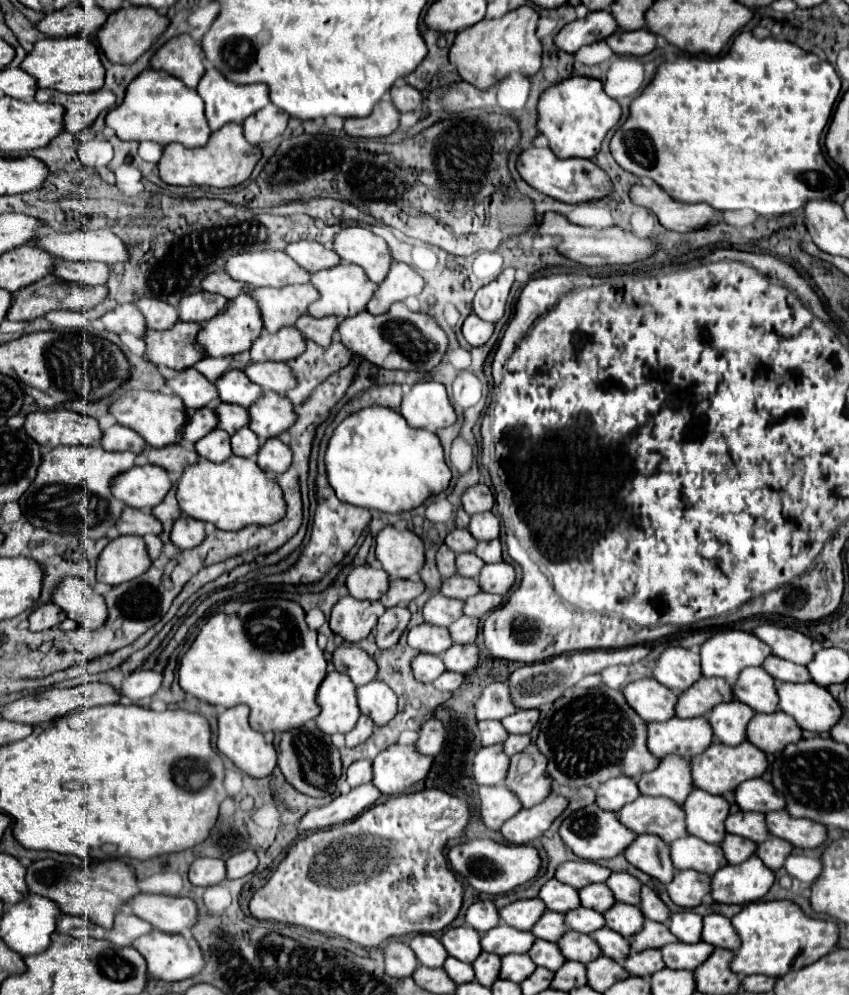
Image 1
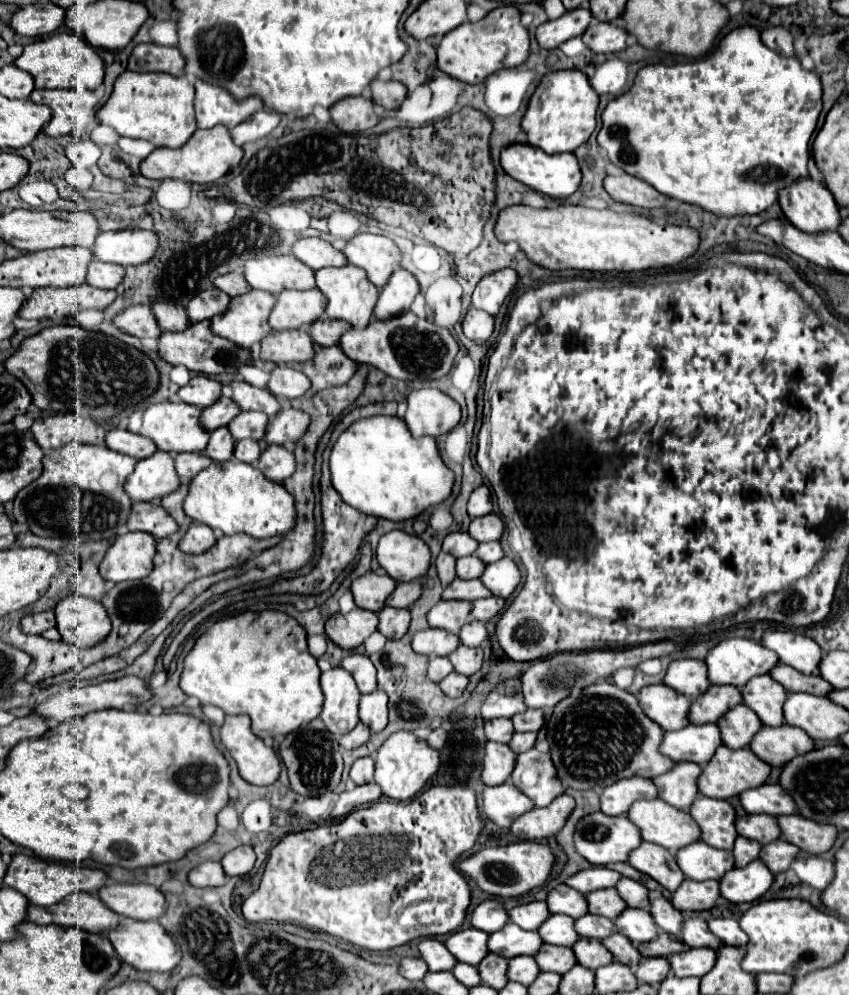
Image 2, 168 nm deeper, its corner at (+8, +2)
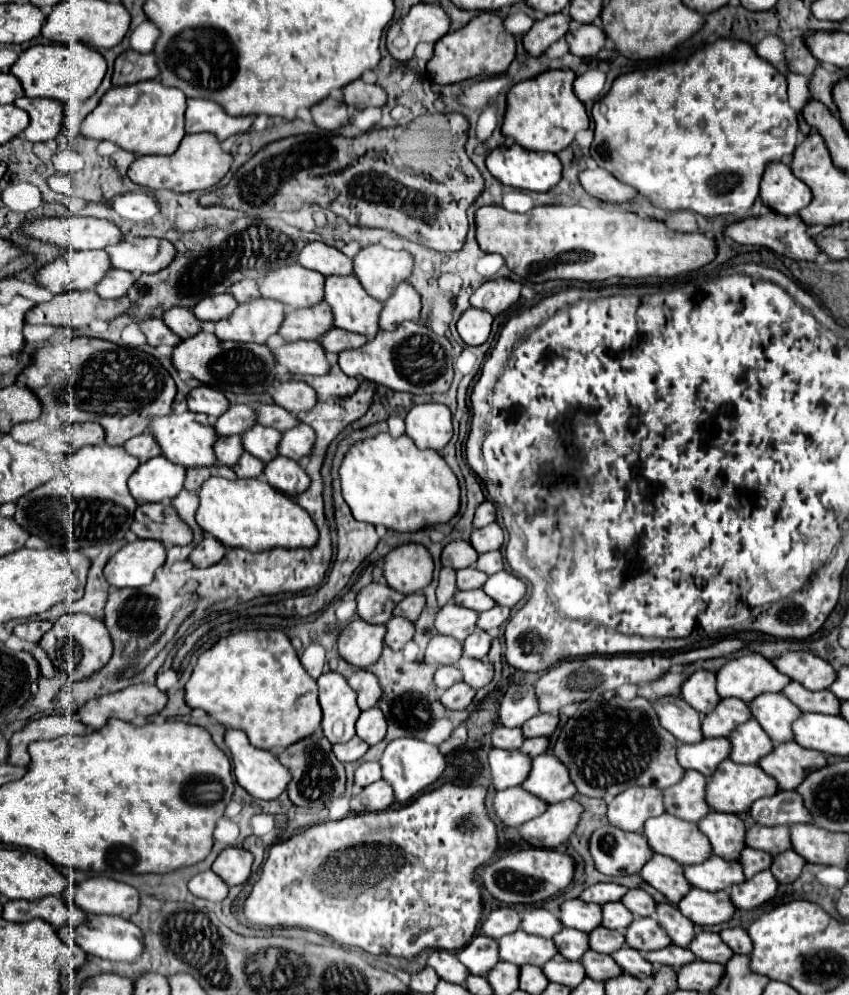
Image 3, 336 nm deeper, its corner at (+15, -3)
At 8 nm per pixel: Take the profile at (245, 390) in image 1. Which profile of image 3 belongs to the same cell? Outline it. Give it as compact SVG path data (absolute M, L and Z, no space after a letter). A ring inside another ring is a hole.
M257 403L255 405L255 413L257 413L257 419L261 425L267 425L267 427L275 427L277 431L285 431L293 425L297 425L297 417L293 417L289 411L285 411L283 407L279 405L267 405L267 403Z

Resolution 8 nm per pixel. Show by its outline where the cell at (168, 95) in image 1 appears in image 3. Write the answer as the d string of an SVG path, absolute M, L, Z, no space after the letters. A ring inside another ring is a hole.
M139 81L127 87L111 87L99 105L81 123L81 133L97 141L113 141L121 149L137 151L141 155L171 155L177 151L185 129L185 95L177 87L167 87L161 81Z

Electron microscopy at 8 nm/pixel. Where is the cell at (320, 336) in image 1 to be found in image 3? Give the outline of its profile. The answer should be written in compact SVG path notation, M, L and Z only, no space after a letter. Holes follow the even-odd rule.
M329 329L327 333L323 333L319 337L319 343L325 351L329 353L339 353L339 351L345 351L345 349L355 349L355 347L361 347L367 339L363 335L357 335L357 333L349 333L349 331L343 331L343 329Z

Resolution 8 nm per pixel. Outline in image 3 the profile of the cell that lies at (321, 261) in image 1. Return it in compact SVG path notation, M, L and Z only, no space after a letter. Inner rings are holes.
M323 241L307 243L301 249L299 263L305 269L319 271L321 275L349 275L353 271L353 261Z

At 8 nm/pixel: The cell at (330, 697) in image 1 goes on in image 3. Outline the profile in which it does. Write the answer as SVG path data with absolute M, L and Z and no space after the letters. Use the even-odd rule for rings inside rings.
M327 671L319 679L319 703L323 709L321 729L331 743L345 743L355 735L355 721L361 713L357 695L343 675Z

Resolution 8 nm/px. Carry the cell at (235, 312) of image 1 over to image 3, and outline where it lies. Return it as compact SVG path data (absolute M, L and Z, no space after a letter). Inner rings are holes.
M253 299L241 303L227 319L215 323L215 335L221 341L265 343L277 333L283 321L283 305L273 299Z

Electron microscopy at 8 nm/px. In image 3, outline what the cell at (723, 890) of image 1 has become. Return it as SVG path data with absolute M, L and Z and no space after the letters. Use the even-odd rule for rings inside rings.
M761 871L753 879L745 879L745 883L735 883L729 887L729 897L737 909L753 909L769 901L777 891L777 881L771 871Z

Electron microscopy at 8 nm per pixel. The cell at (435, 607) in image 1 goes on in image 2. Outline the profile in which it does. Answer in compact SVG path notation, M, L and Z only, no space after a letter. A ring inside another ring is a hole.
M442 600L428 612L428 622L434 628L442 628L452 634L458 634L464 622L470 620L470 612L472 612L472 602Z

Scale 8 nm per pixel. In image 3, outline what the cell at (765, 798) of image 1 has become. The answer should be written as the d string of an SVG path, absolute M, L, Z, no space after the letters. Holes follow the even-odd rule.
M777 791L771 797L761 797L751 805L751 817L759 825L793 825L809 823L811 815L803 807L801 795L795 791Z

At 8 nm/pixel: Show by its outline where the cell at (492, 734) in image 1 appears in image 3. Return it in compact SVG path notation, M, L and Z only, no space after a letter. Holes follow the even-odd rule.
M497 725L491 731L491 743L493 743L493 747L499 747L499 749L517 749L517 747L521 747L523 739L525 737L523 737L521 729L509 729L509 727Z

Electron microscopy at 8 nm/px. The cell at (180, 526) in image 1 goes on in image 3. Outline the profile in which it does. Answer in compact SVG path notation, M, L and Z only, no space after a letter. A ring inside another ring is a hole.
M205 535L201 539L201 543L191 551L189 555L189 561L195 565L195 567L211 567L213 563L217 563L223 555L225 555L225 547L211 535Z

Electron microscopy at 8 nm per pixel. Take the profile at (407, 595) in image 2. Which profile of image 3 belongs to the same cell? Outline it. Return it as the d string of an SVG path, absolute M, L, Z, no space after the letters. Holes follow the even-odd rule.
M411 593L401 603L397 603L397 607L393 609L393 615L401 615L409 621L415 621L421 615L423 607L425 607L425 595L423 593Z

